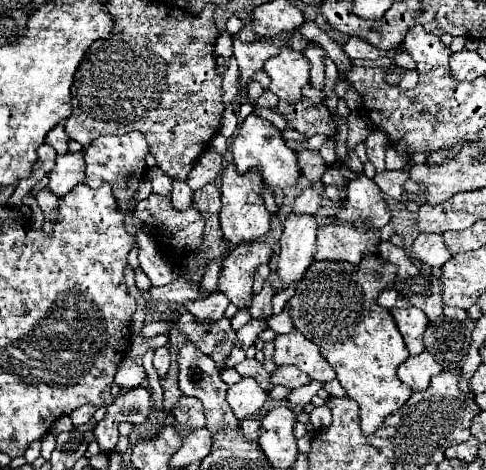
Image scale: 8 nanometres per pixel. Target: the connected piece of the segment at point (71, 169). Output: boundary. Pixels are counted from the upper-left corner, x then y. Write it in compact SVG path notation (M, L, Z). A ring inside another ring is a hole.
M84 151L58 155L54 169L48 173L48 177L50 177L48 187L52 189L52 193L54 193L56 197L62 197L62 195L66 195L74 185L78 185L78 183L84 181L84 171L86 171Z

